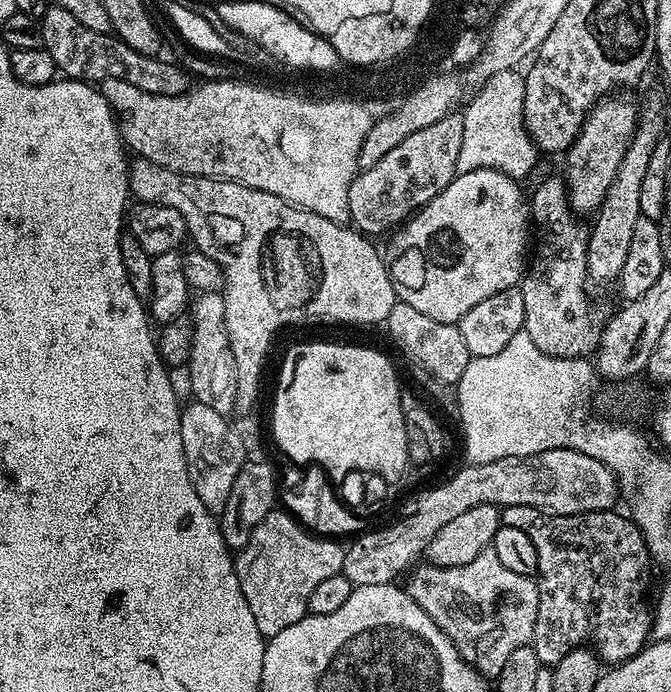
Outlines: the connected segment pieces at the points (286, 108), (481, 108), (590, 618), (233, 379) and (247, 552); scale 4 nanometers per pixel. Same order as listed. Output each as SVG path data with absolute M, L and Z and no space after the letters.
M110 78L99 85L100 92L116 114L120 125L120 136L125 145L142 160L149 160L158 166L166 166L166 170L181 172L184 176L209 176L211 180L233 180L242 186L250 186L254 190L262 190L266 194L274 194L278 198L305 208L308 212L318 214L322 218L330 218L330 222L348 224L348 191L352 178L358 172L358 150L362 150L362 138L370 130L374 113L364 104L356 100L307 100L304 96L295 96L292 92L275 92L272 88L259 88L256 82L245 82L239 78L234 80L210 80L189 87L187 92L167 96L166 94L146 94L146 90L138 90L138 86L130 86L130 82L122 82L118 78Z
M515 69L494 74L481 85L478 94L462 112L463 130L461 150L455 167L457 175L479 168L497 169L515 181L521 181L536 166L539 148L526 130L524 100L525 75Z
M506 506L501 511L500 522L506 526L515 526L517 530L523 530L530 537L530 542L534 542L534 550L538 550L536 571L538 573L540 601L538 602L538 614L534 622L530 643L538 654L541 665L554 666L558 662L562 662L562 658L566 658L566 654L570 654L575 648L587 645L590 642L596 655L600 657L605 665L615 666L624 663L631 656L638 655L645 644L649 643L654 616L650 611L649 605L648 608L644 605L644 591L648 588L648 560L650 561L650 553L648 544L644 541L644 535L641 534L639 528L632 523L627 515L619 516L616 510L609 510L607 512L587 512L577 516L554 516L551 512L543 511L534 506Z
M201 292L191 301L192 345L187 366L190 370L192 395L198 403L205 403L211 409L228 414L236 408L238 374L230 338L226 328L226 302L217 292Z
M273 510L258 522L250 542L235 553L234 563L238 574L236 583L264 637L278 634L309 615L310 593L325 578L343 573L344 549L339 539L309 532L295 516L284 510Z

